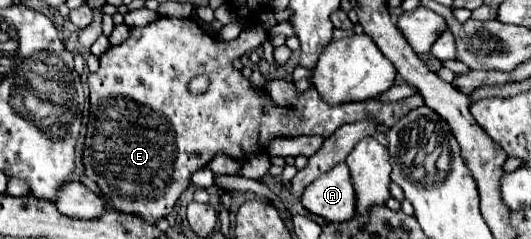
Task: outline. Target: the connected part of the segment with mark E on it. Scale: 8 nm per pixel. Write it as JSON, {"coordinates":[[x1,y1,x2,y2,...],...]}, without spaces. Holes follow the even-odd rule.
{"coordinates":[[159,16,155,22,143,28,131,28,131,34,119,46,111,46,99,60,101,66,95,74,89,74,89,124,85,134,83,148,83,164,85,174,99,184,109,200,105,204,109,210,121,212,137,212,149,222,157,222,165,218,179,194,191,184,191,174,203,166,207,166,215,154,227,154,237,162,247,162,261,152,267,152,269,144,275,138,297,138,297,136,321,136,329,138,339,126,349,122,359,122,365,116,377,118,377,122,385,126,393,126,397,118,409,114,409,110,423,104,421,94,413,94,401,102,349,102,331,106,323,102,319,92,311,86,305,92,297,92,295,104,279,106,271,100,265,88,251,86,249,78,245,78,239,70,233,68,231,60,239,58,261,46,267,40,267,32,255,24,245,28,239,38,229,42,219,42,211,38,203,28,199,28,191,18,167,18],[205,74,209,78,209,88,203,94,193,94,189,90,191,78]]}

